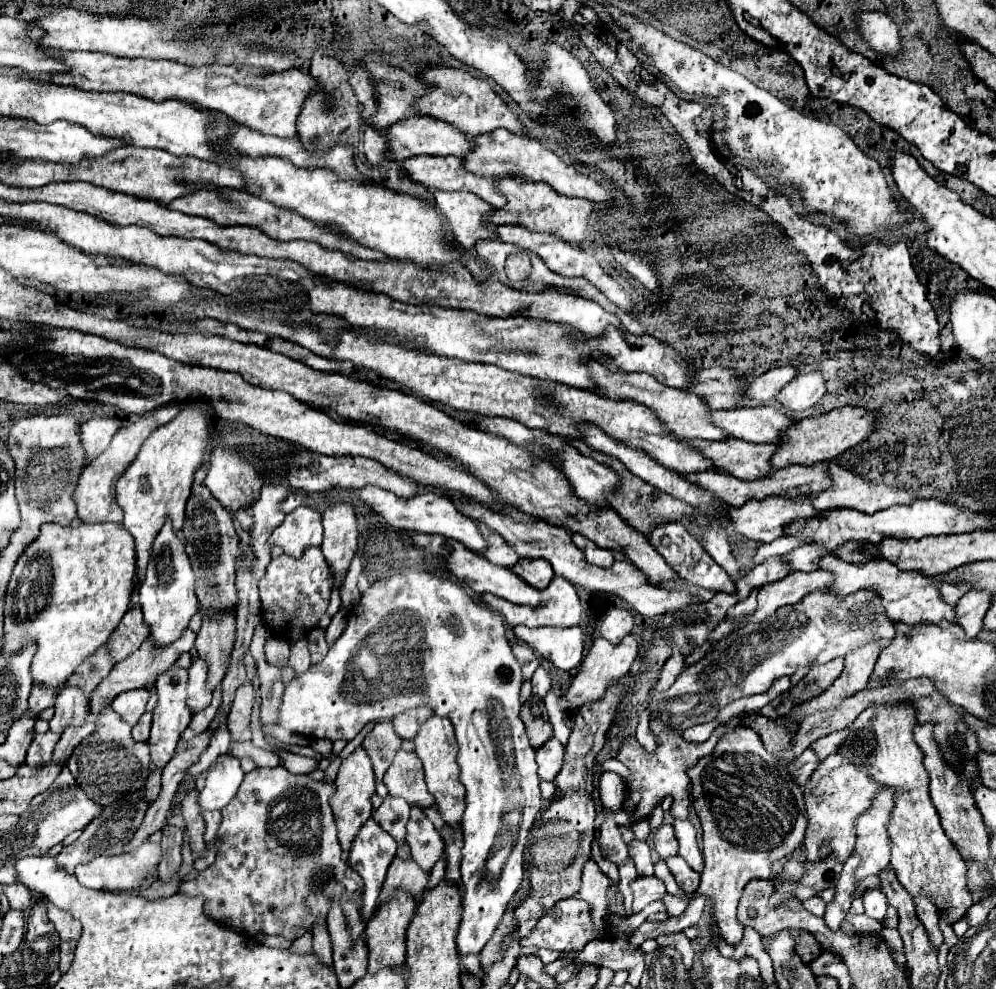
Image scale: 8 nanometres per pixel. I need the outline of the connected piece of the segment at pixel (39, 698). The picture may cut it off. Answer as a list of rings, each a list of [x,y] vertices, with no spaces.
[[[32,685],[30,699],[28,699],[28,709],[38,715],[46,707],[52,707],[56,701],[56,689],[50,689],[48,685]]]

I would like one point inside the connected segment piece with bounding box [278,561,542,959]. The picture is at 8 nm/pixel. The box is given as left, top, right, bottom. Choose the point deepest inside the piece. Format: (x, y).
(420, 630)

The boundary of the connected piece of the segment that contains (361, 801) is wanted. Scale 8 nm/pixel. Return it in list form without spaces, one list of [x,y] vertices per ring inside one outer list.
[[[364,747],[354,749],[346,759],[342,759],[342,765],[340,765],[340,771],[338,771],[334,783],[336,783],[336,793],[330,799],[330,805],[336,815],[340,845],[344,851],[350,851],[350,841],[356,837],[360,827],[372,817],[372,795],[376,793],[374,767],[372,767],[370,755],[364,751]]]

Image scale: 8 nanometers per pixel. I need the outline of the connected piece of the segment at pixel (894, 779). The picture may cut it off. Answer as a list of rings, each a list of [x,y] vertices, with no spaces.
[[[910,701],[890,703],[880,707],[868,707],[852,723],[854,735],[840,747],[840,753],[850,757],[856,763],[870,763],[872,777],[884,787],[898,789],[894,813],[888,821],[888,835],[892,843],[892,869],[896,871],[898,881],[906,887],[910,895],[928,897],[938,909],[944,909],[948,923],[960,919],[966,909],[974,903],[970,891],[966,889],[966,863],[958,857],[952,841],[946,837],[938,811],[930,801],[930,777],[922,765],[924,753],[914,741],[916,707]]]

